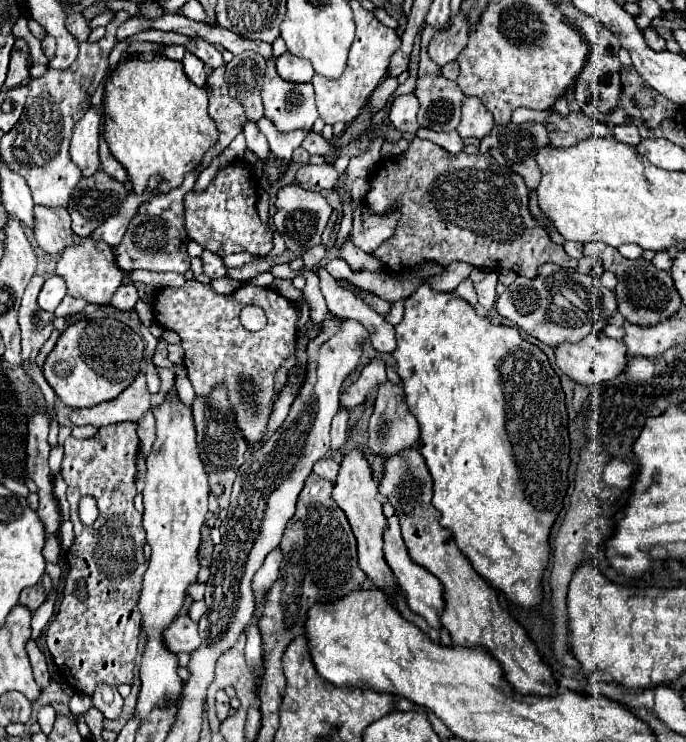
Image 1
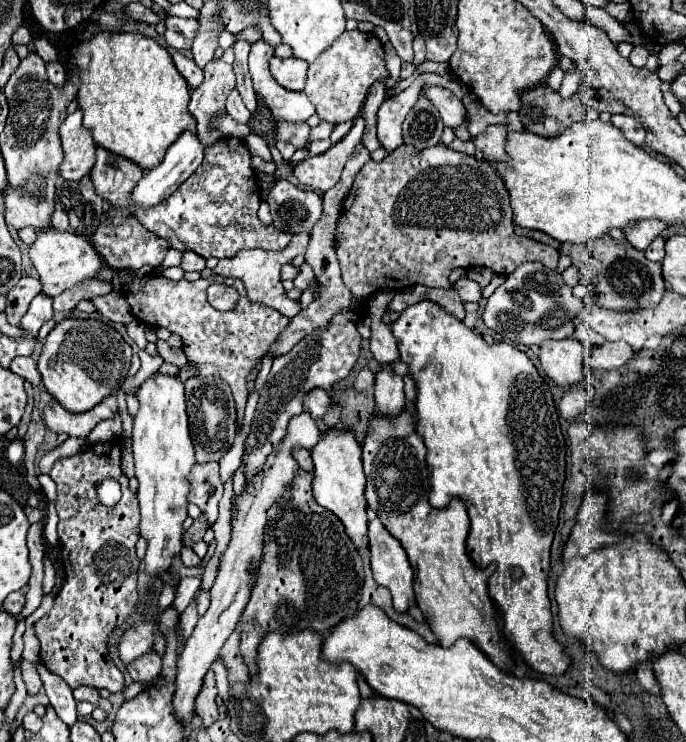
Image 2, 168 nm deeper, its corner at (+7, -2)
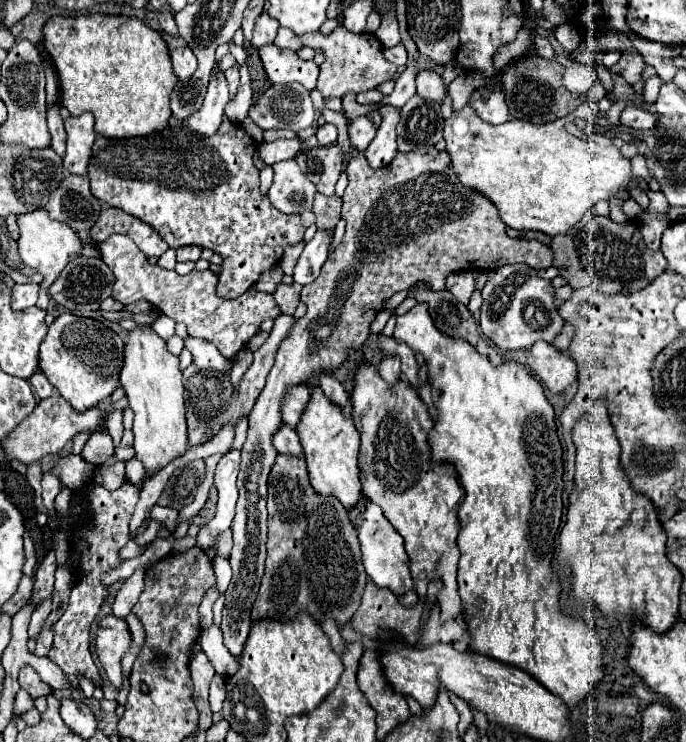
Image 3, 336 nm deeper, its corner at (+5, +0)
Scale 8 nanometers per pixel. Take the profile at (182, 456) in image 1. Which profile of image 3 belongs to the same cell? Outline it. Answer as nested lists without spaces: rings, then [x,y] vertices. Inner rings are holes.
[[[139,325],[129,333],[125,343],[125,363],[121,369],[121,385],[127,393],[129,407],[135,413],[135,457],[145,465],[147,473],[157,473],[175,457],[187,451],[187,421],[185,421],[185,387],[179,371],[179,357],[165,349],[165,341],[153,331]]]

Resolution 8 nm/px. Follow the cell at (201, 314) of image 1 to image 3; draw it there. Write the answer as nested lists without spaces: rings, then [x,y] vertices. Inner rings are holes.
[[[111,235],[105,243],[99,243],[101,259],[111,267],[117,281],[113,287],[113,297],[125,305],[135,301],[147,301],[165,317],[171,317],[177,323],[185,323],[191,337],[201,337],[213,343],[219,353],[235,363],[235,357],[241,349],[247,347],[249,339],[259,333],[261,323],[267,319],[275,319],[281,315],[281,309],[275,305],[273,295],[261,293],[255,287],[247,289],[237,299],[219,299],[215,295],[215,285],[219,281],[219,273],[191,271],[189,275],[177,275],[175,271],[161,269],[159,265],[151,265],[147,257],[137,249],[137,245],[125,235]]]

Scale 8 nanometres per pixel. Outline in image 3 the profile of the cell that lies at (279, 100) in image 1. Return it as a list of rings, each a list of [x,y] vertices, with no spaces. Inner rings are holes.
[[[261,13],[255,23],[255,29],[253,29],[253,41],[251,41],[253,47],[259,49],[259,45],[273,43],[277,29],[279,29],[279,23],[275,19],[271,19],[267,13]]]

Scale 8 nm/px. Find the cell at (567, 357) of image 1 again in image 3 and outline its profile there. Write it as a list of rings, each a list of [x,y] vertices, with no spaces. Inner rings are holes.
[[[537,341],[529,349],[527,367],[553,393],[563,393],[577,381],[577,363],[567,353],[545,341]]]

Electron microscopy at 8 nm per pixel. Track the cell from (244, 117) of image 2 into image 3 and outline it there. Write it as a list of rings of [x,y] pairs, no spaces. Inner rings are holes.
[[[237,65],[235,67],[229,67],[225,71],[225,77],[227,77],[227,83],[229,83],[229,95],[235,97],[237,87],[239,87],[239,67]]]

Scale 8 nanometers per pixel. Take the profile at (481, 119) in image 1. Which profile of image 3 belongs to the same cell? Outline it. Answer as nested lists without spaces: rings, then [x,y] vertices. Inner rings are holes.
[[[423,69],[423,73],[419,71],[419,75],[417,75],[417,95],[443,105],[443,97],[447,95],[447,89],[445,89],[441,75],[437,75],[431,69]]]

